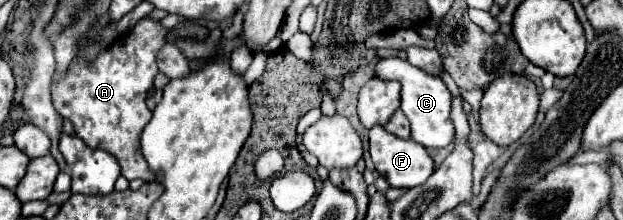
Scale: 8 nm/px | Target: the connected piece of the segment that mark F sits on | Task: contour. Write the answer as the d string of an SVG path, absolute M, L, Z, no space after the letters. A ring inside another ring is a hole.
M373 126L369 130L369 152L371 152L371 160L375 164L375 170L393 188L415 188L415 186L421 186L435 170L433 158L427 154L427 150L421 144L417 144L413 140L401 140L401 138L397 140L383 126Z

